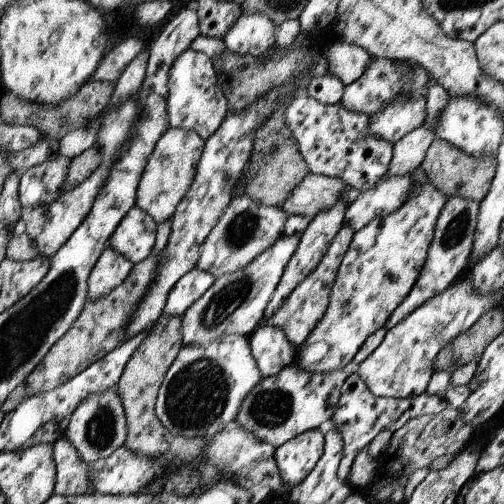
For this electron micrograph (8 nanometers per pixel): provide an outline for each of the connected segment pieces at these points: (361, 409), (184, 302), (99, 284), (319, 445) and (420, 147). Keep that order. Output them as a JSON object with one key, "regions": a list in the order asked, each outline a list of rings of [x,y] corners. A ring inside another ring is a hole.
{"regions":[[[[356,374],[344,380],[342,388],[336,390],[336,398],[340,400],[331,420],[343,441],[342,459],[337,471],[338,479],[342,481],[347,481],[356,454],[368,446],[383,429],[394,432],[418,416],[437,414],[449,406],[440,397],[430,396],[427,393],[408,399],[376,397],[367,390],[365,383]]],[[[194,268],[187,274],[184,274],[175,286],[172,286],[168,294],[163,314],[166,317],[180,317],[185,315],[187,311],[216,282],[212,273],[203,272],[201,269]]],[[[107,246],[102,252],[96,267],[89,274],[88,288],[89,300],[102,298],[108,295],[114,288],[121,286],[124,280],[130,276],[134,264],[125,256],[115,252]]],[[[318,429],[304,432],[282,444],[275,452],[275,460],[290,492],[298,487],[317,467],[324,455],[325,436]]],[[[426,126],[406,134],[393,146],[393,158],[387,176],[412,174],[421,167],[426,152],[436,139],[432,129]]]]}

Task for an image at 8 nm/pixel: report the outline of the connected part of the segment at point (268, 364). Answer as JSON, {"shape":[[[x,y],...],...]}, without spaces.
{"shape":[[[265,322],[248,338],[262,376],[278,375],[279,371],[294,364],[296,346],[288,340],[280,328]]]}

